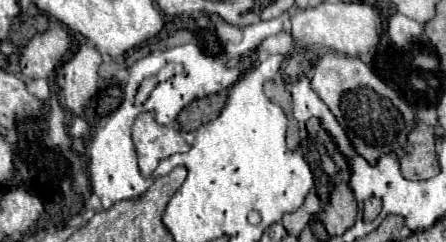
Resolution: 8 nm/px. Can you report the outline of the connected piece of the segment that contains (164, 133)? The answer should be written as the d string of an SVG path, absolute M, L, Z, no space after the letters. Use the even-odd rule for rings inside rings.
M150 113L136 117L132 125L132 141L138 151L138 167L144 177L150 177L162 159L190 149L178 129L154 123Z

